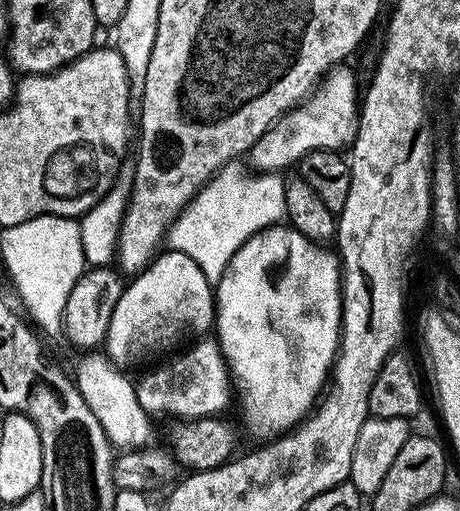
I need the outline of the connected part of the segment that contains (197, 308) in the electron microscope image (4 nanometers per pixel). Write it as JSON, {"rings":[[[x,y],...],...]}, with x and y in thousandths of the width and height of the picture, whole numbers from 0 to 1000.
{"rings":[[[357,491],[309,532],[293,536],[272,556],[265,577],[257,585],[257,601],[248,601],[248,616],[239,616],[239,640],[230,648],[222,683],[237,706],[246,706],[250,714],[263,718],[304,714],[311,706],[333,705],[330,708],[337,708],[341,703],[372,693],[385,679],[398,677],[420,663],[441,661],[450,654],[443,650],[450,644],[454,650],[463,642],[467,626],[465,558],[463,552],[448,546],[448,538],[439,538],[439,523],[430,523],[430,515],[422,515],[422,507],[413,507],[413,499]]]}

